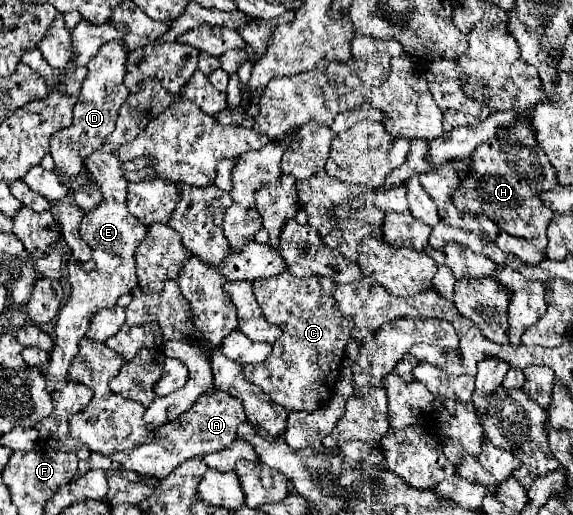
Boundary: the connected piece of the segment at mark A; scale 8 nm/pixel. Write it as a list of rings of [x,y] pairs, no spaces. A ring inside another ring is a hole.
[[[211,388],[205,396],[199,396],[197,402],[193,404],[193,408],[183,412],[177,420],[153,430],[151,438],[145,444],[139,444],[125,452],[113,452],[109,456],[91,452],[89,460],[79,460],[79,474],[99,468],[99,470],[107,470],[107,472],[133,470],[141,476],[163,478],[171,470],[175,470],[181,462],[185,462],[193,456],[205,456],[211,452],[219,452],[219,450],[229,448],[233,442],[241,440],[241,436],[237,434],[237,426],[241,422],[245,422],[245,412],[243,412],[241,400],[235,400],[227,392],[219,392],[217,388]]]

